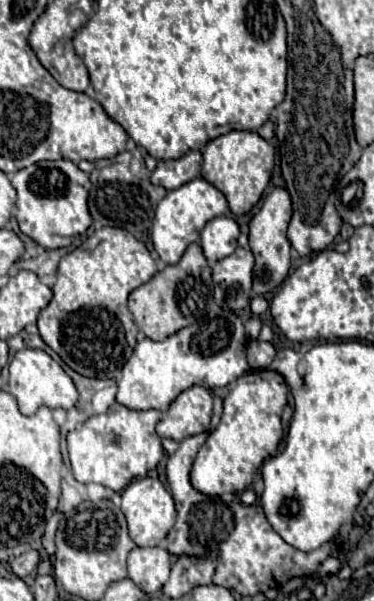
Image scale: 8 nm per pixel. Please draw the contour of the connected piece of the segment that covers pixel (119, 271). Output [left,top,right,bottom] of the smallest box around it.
[37,227,155,379]

